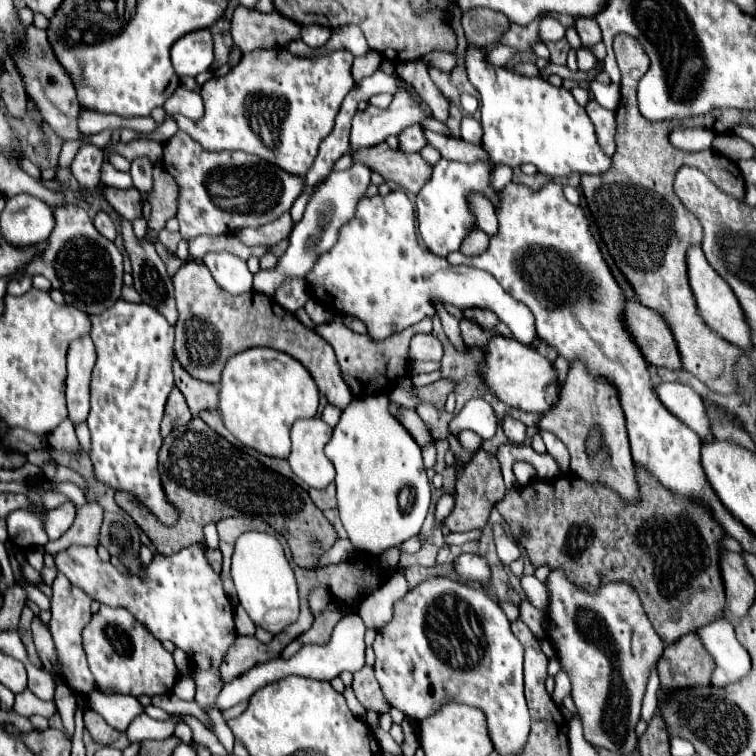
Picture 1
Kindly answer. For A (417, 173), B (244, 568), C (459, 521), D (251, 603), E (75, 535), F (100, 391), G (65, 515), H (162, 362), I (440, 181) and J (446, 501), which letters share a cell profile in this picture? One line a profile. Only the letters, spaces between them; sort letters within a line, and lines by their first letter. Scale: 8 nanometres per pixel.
A
B D
C
E
F H
G
I
J

